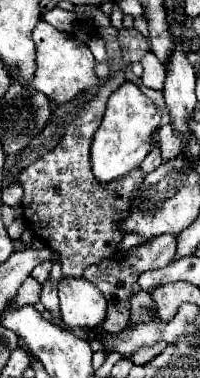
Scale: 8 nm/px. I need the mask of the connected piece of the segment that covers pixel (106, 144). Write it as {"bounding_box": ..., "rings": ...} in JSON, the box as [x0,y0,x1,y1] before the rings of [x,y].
{"bounding_box":[91,81,161,183],"rings":[[[125,81],[109,97],[103,121],[93,135],[91,167],[95,179],[101,183],[109,183],[137,169],[145,159],[145,155],[149,153],[149,139],[151,133],[157,129],[159,121],[161,121],[161,109],[153,101],[149,101],[135,83]]]}

